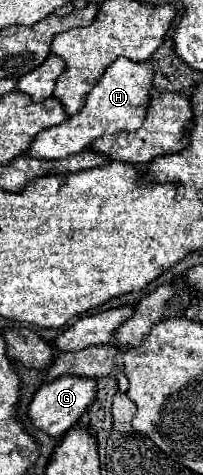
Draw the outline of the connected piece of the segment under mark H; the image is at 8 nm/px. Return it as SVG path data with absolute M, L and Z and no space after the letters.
M117 58L107 68L99 84L87 94L85 108L79 114L71 116L69 122L39 132L37 140L33 140L27 154L39 159L61 159L69 154L83 152L91 142L101 138L107 130L117 134L141 128L151 100L149 90L153 88L153 78L155 78L155 68L151 62L131 62L129 58Z

